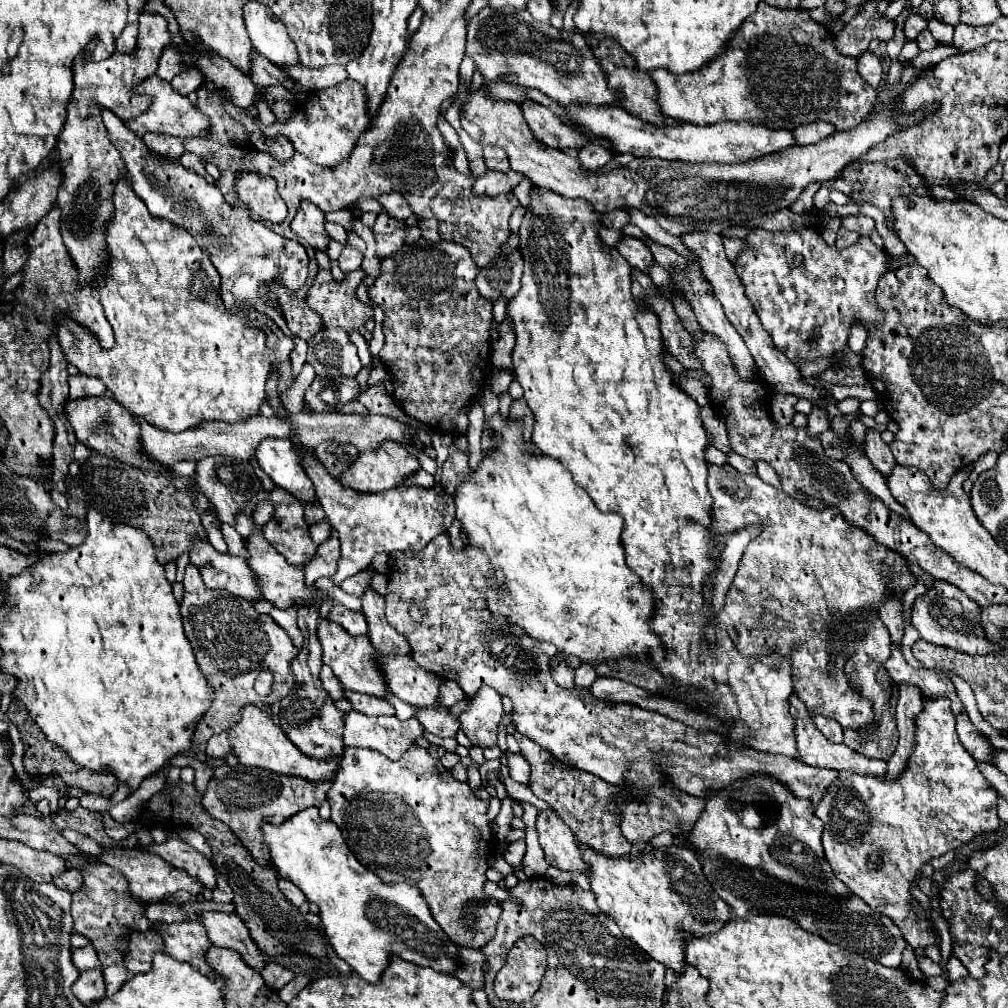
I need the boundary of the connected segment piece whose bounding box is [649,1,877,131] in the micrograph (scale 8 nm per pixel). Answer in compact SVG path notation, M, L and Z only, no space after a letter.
M761 1L757 11L733 33L723 51L701 69L683 75L653 69L649 75L657 85L657 103L661 113L695 125L749 121L771 129L795 129L803 123L829 121L837 131L847 131L857 127L877 101L877 91L857 73L855 57L841 55L833 45L833 35L823 25L815 23L805 9L777 9L765 1Z

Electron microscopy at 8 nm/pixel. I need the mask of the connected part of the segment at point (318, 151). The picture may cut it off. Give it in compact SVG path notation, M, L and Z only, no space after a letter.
M347 79L323 91L309 91L303 95L297 95L297 107L287 121L275 119L273 125L263 125L257 105L249 105L243 111L245 115L253 117L253 121L261 127L263 137L285 135L287 139L291 139L295 149L299 149L299 153L305 155L309 161L325 165L325 167L333 167L351 153L357 137L369 127L371 119L369 119L367 103L369 99L367 99L365 87L353 79Z

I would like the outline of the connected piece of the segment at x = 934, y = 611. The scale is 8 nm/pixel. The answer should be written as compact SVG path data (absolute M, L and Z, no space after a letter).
M935 581L933 587L925 595L919 595L913 601L911 625L919 631L919 635L925 641L929 641L933 645L953 647L963 653L999 651L999 645L985 639L985 633L981 629L981 619L979 619L979 605L975 601L971 601L961 589L957 589L955 585L945 583L945 581Z

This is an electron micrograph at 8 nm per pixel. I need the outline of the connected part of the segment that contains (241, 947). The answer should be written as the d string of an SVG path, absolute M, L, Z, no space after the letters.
M205 911L199 913L199 921L205 925L209 941L217 947L229 947L241 953L245 963L249 963L255 971L265 965L265 957L257 949L255 941L249 937L249 929L237 913L221 913L221 911Z

